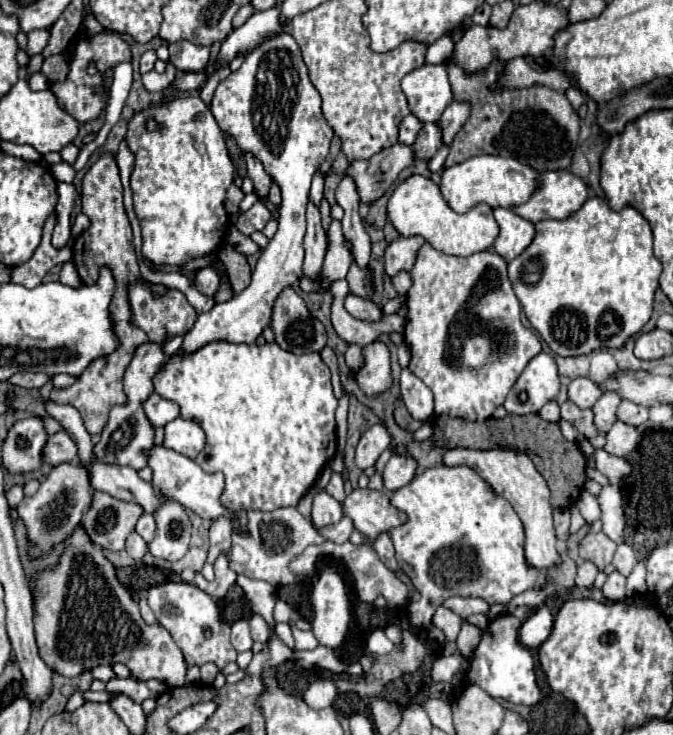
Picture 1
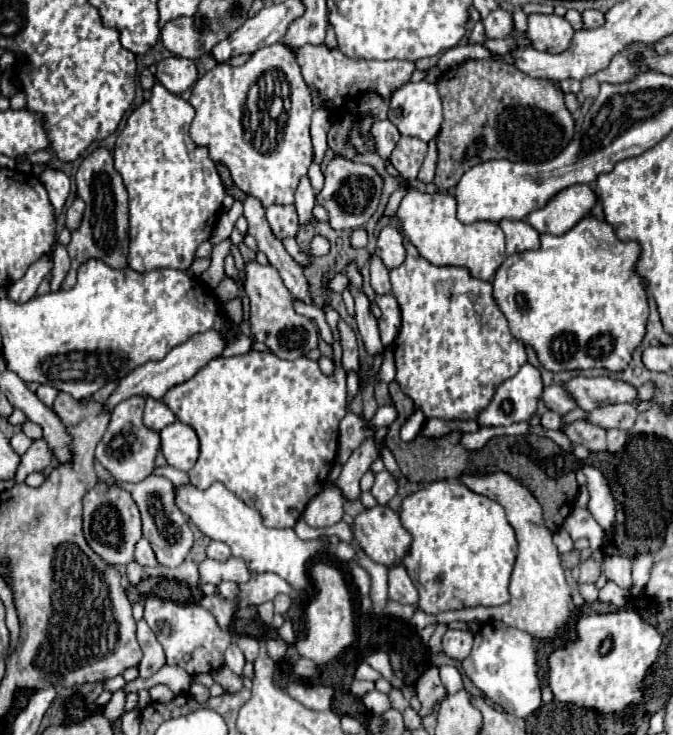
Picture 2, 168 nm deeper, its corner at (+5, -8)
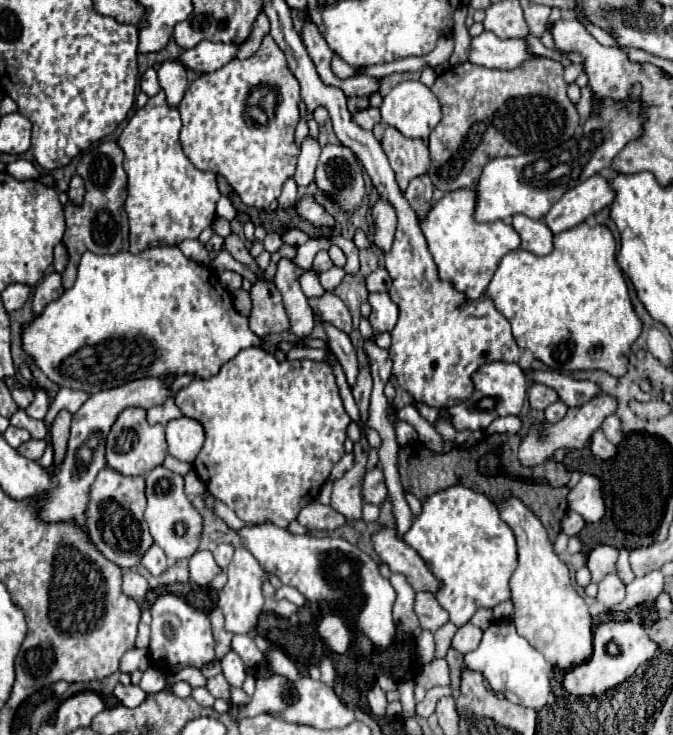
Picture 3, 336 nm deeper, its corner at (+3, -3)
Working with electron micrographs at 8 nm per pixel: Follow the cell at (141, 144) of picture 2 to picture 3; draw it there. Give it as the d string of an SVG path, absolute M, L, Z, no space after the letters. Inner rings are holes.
M161 91L149 97L143 109L135 111L117 139L119 147L125 151L125 171L129 177L125 211L131 227L131 253L155 245L177 245L183 239L197 239L215 217L215 203L221 197L217 179L209 171L199 171L183 155L179 127L179 111L167 107Z

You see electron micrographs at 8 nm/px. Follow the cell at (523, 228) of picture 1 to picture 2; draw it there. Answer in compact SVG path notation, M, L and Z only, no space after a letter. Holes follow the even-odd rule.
M501 220L499 228L505 232L507 254L537 250L539 248L539 232L525 220Z

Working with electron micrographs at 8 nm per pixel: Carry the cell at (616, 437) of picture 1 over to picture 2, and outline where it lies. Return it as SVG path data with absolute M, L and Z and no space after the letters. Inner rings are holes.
M607 430L607 450L609 452L623 450L627 440L629 440L629 434L625 430Z

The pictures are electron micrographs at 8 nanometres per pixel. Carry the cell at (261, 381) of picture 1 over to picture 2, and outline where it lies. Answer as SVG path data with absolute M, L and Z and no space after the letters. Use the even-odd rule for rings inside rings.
M247 352L243 356L231 356L231 358L213 358L205 368L201 368L193 378L173 386L165 396L163 396L163 404L169 406L173 410L173 414L177 416L179 422L189 424L201 442L201 454L199 460L195 462L195 466L189 470L189 482L201 490L209 488L213 482L223 482L233 494L237 494L249 508L257 510L263 518L263 524L267 524L269 528L293 528L295 522L299 520L299 516L303 514L307 502L317 496L317 492L321 492L321 488L325 486L325 480L329 476L331 466L335 464L335 456L337 456L337 438L339 438L339 422L343 420L343 416L347 414L347 388L345 388L345 370L341 368L341 364L335 364L335 376L325 376L319 368L317 362L309 360L309 358L297 358L297 360L281 360L277 356L273 356L271 352Z

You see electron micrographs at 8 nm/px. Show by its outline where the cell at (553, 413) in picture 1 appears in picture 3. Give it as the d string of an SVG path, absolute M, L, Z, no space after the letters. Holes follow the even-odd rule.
M559 399L559 401L551 403L551 405L545 409L545 419L551 421L551 423L555 423L555 421L559 421L559 419L567 413L567 409L569 409L569 407Z

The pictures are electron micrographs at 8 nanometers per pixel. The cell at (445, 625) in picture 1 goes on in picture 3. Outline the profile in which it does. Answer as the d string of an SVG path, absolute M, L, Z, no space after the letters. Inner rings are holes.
M465 623L463 627L457 629L457 633L453 637L453 647L461 655L465 655L465 653L469 653L469 651L473 651L473 649L479 647L481 637L483 637L483 631L479 627L475 627L473 623Z

